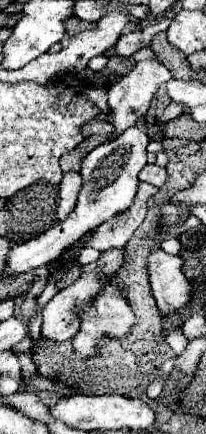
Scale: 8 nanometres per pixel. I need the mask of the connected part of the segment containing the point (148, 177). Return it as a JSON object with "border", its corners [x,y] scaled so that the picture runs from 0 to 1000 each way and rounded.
{"border":[[[714,378],[714,382],[684,392],[675,415],[733,419],[733,424],[752,424],[752,429],[782,433],[782,429],[801,424],[801,415],[811,415],[811,396],[801,396],[801,387],[782,387],[782,382],[762,382],[762,378]]]}

